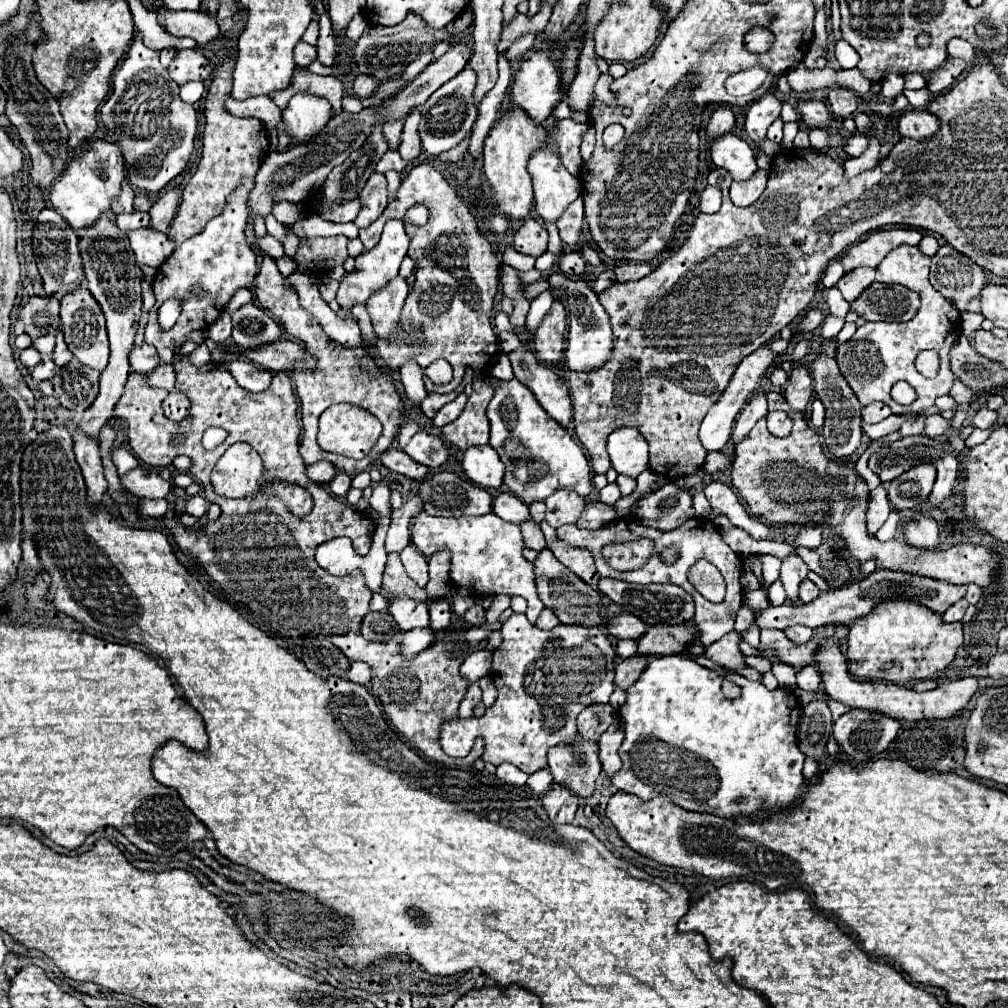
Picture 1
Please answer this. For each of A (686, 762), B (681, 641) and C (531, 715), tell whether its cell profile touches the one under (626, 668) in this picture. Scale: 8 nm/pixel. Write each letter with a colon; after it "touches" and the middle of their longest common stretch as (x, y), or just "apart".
A: touches (638, 676)
B: touches (641, 658)
C: touches (614, 674)

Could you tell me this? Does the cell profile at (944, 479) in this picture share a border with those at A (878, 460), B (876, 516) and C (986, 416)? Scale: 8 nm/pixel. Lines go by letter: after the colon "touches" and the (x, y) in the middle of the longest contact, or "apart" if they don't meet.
A: touches (942, 456)
B: apart
C: apart

